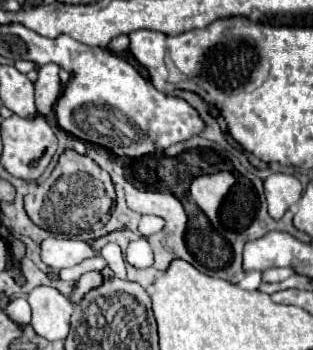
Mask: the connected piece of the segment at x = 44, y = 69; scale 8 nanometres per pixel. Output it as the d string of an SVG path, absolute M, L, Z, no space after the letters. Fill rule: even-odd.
M48 63L38 69L38 81L34 83L36 87L36 109L42 115L52 113L54 103L60 95L60 77L58 77L58 65Z

